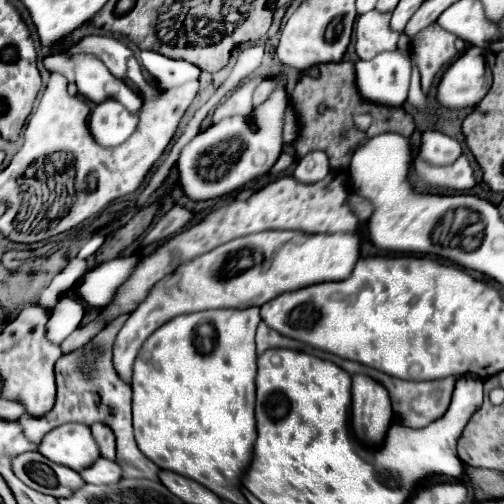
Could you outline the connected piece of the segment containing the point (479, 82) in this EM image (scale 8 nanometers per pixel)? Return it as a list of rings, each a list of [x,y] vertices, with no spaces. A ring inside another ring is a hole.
[[[470,46],[442,74],[436,100],[448,110],[476,106],[488,94],[490,86],[492,72],[486,66],[484,50]]]

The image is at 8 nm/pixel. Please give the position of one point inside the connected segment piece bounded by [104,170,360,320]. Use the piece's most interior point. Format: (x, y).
(284, 204)

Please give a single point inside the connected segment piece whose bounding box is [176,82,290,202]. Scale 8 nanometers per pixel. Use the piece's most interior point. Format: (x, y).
(231, 154)

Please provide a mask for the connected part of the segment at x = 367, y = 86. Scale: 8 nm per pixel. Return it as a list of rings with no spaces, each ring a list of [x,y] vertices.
[[[410,46],[396,48],[392,52],[382,52],[372,60],[356,62],[356,80],[360,94],[366,100],[402,106],[408,96],[412,74]]]

